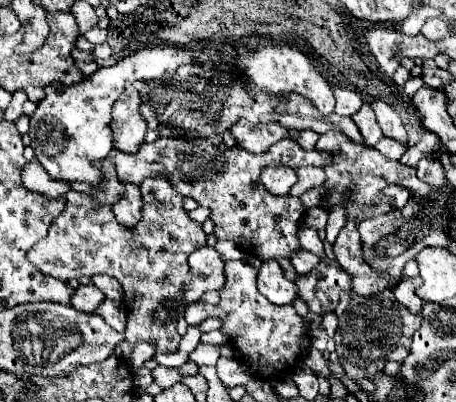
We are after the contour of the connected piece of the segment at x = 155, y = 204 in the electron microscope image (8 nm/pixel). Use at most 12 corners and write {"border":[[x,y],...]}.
{"border":[[167,177],[141,183],[143,219],[69,191],[29,261],[59,281],[123,285],[125,341],[173,353],[189,255],[207,245]]}

